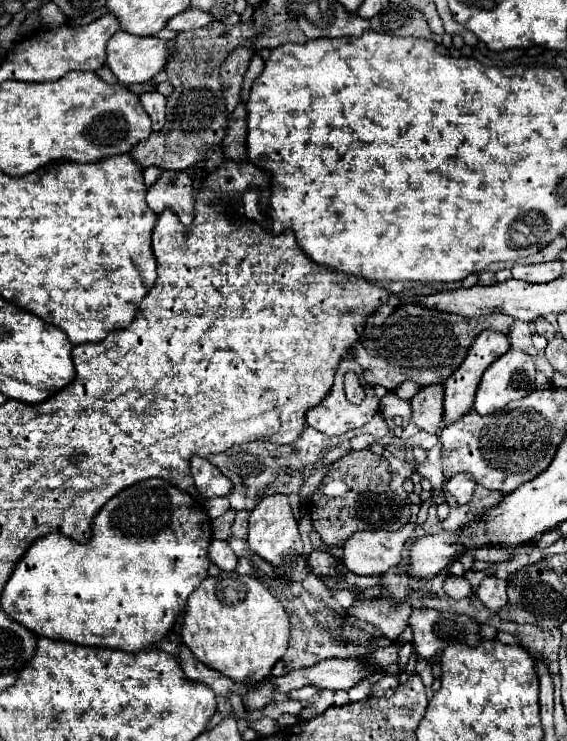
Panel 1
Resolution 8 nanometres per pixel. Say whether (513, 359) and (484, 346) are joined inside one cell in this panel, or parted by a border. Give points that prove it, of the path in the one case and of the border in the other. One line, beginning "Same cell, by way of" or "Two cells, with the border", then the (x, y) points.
Two cells, with the border (473, 408), (474, 398), (483, 373), (501, 355), (504, 355), (512, 348)

